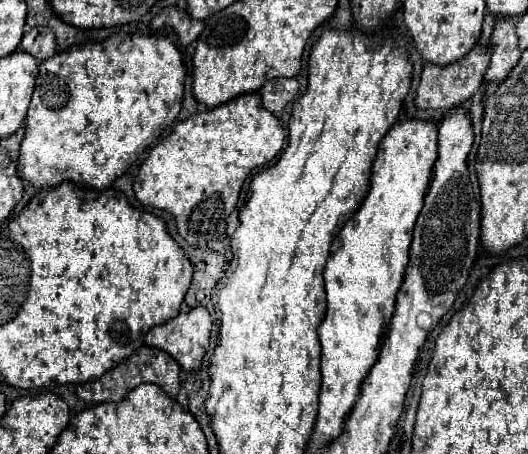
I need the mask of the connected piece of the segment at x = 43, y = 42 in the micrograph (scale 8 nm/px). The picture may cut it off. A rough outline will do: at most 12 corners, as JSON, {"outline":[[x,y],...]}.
{"outline":[[48,27],[28,29],[20,49],[38,63],[54,57],[56,37]]}

